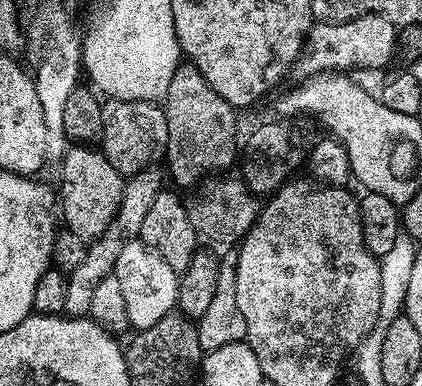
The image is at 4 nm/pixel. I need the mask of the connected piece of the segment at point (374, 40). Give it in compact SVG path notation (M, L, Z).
M360 16L346 24L314 23L313 31L305 43L305 51L299 61L300 67L310 68L313 74L325 74L330 70L353 70L349 68L385 68L398 51L398 29L382 16Z

